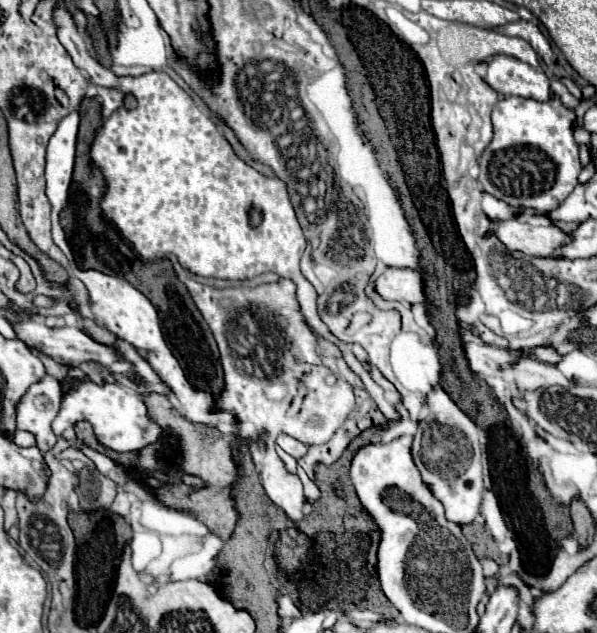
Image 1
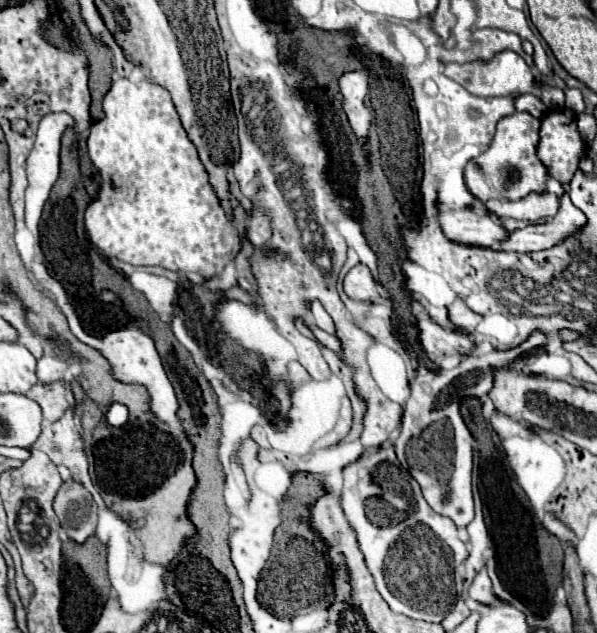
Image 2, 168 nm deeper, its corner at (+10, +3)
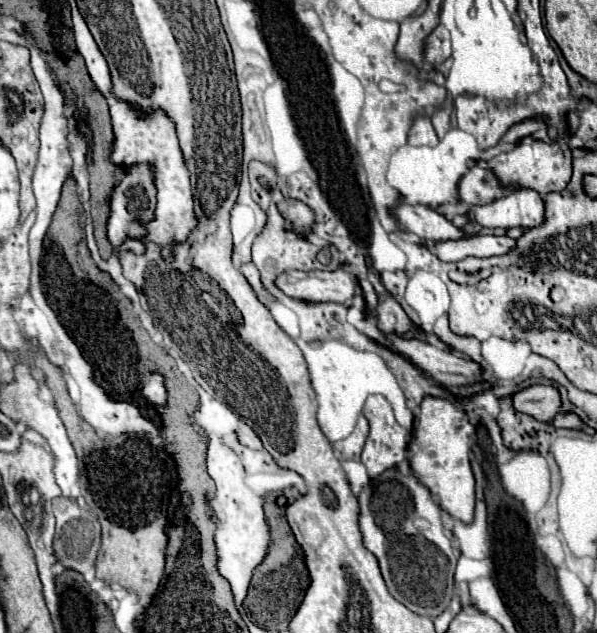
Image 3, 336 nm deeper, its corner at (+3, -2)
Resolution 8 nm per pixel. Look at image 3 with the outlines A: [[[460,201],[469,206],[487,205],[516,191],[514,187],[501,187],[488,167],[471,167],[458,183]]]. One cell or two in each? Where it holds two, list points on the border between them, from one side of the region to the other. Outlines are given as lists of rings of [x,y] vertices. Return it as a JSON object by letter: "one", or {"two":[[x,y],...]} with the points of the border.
{"A":"one"}

